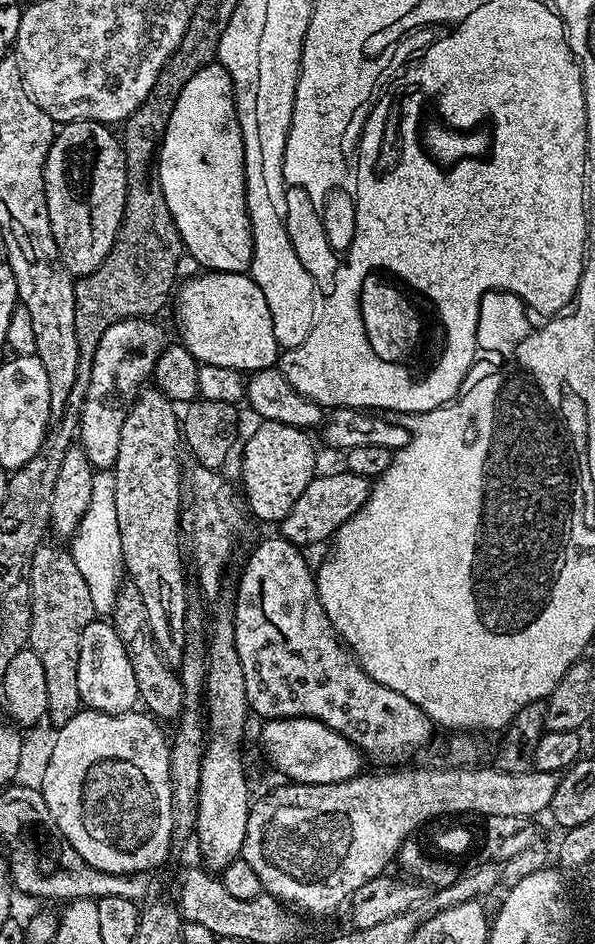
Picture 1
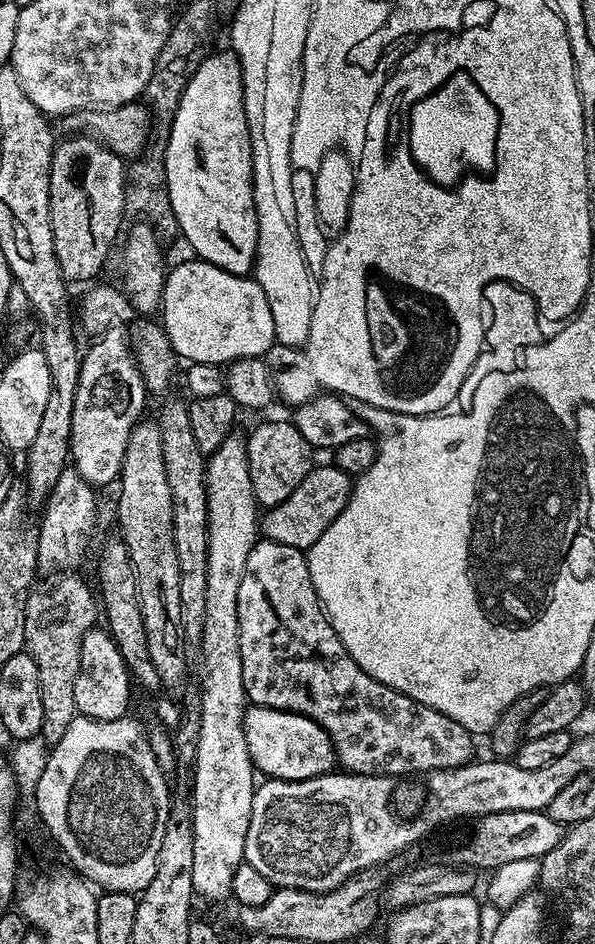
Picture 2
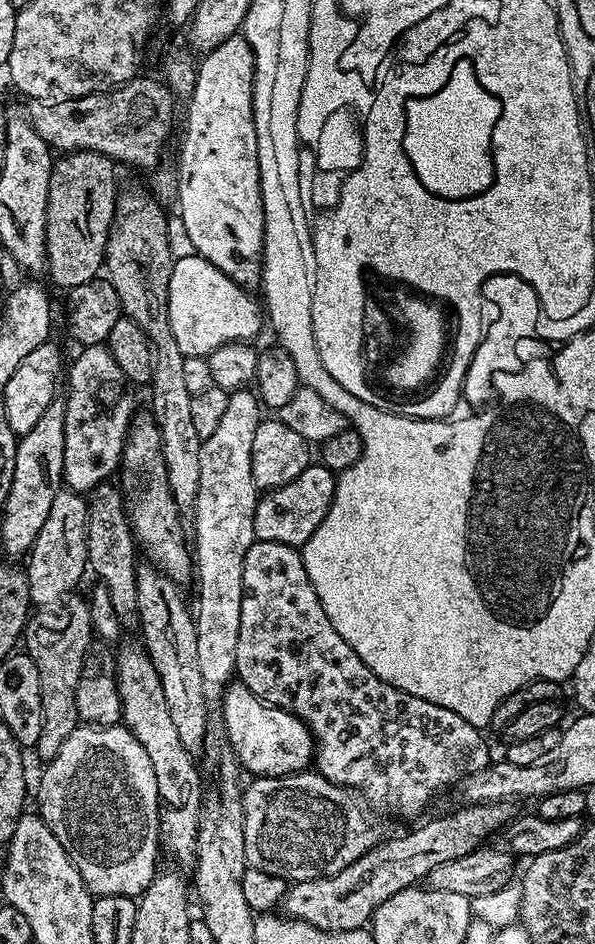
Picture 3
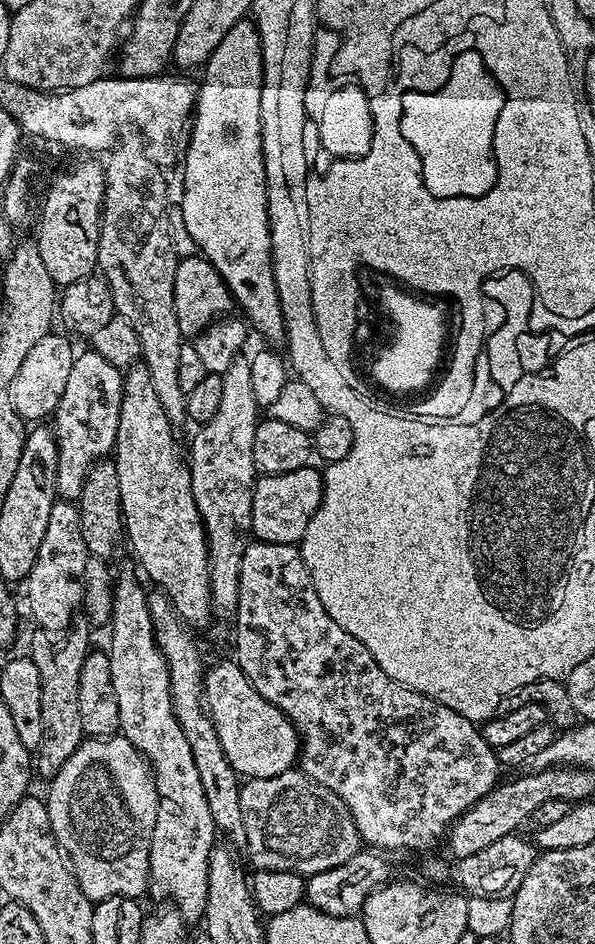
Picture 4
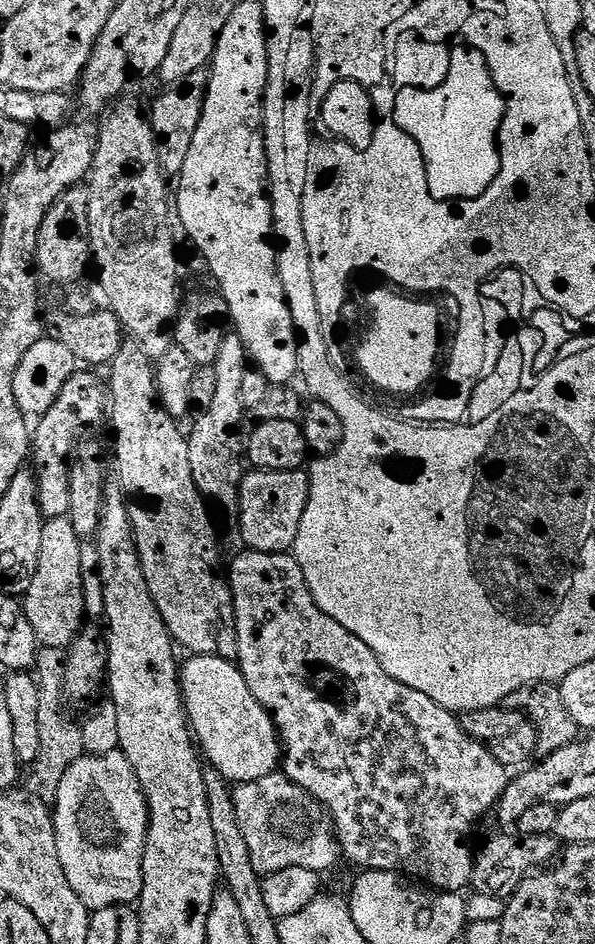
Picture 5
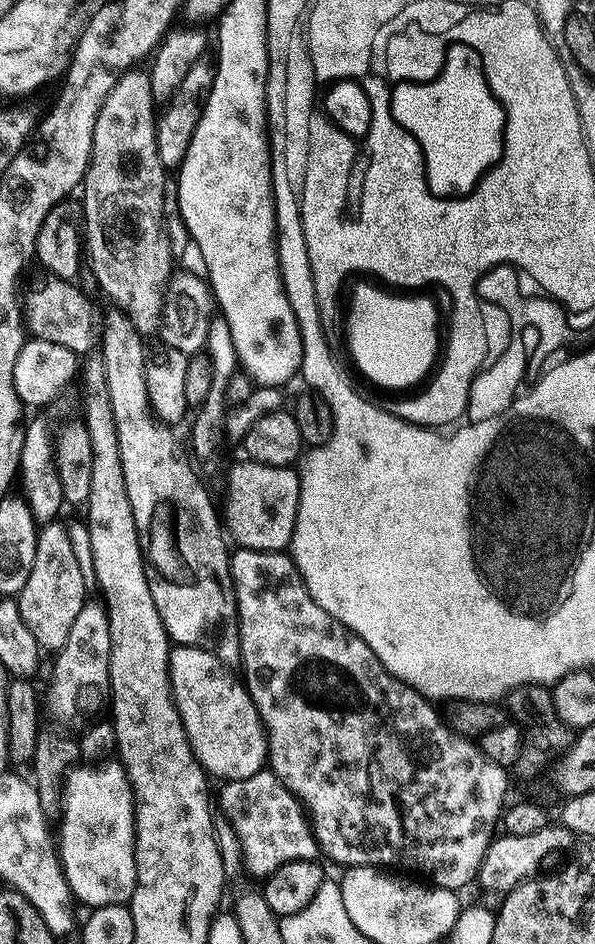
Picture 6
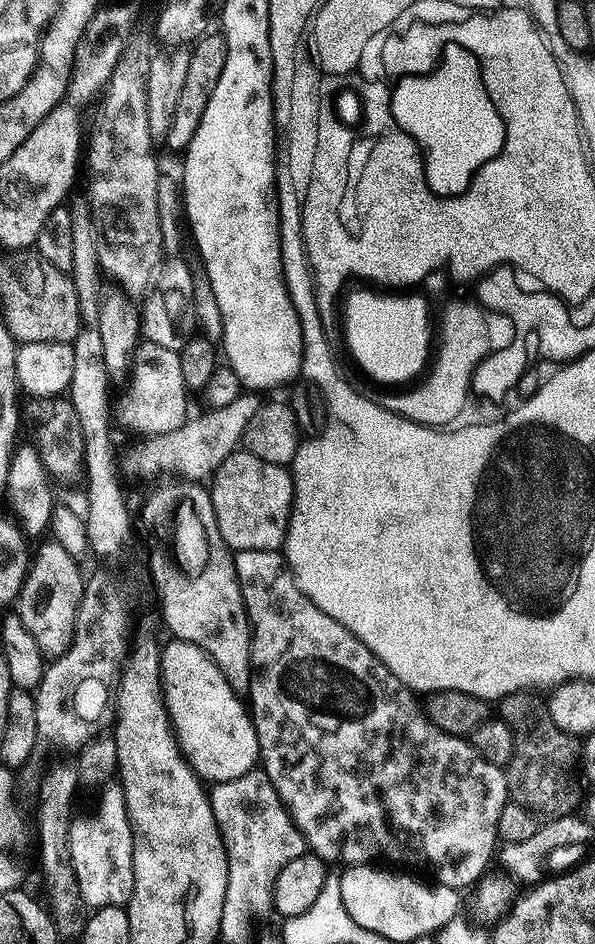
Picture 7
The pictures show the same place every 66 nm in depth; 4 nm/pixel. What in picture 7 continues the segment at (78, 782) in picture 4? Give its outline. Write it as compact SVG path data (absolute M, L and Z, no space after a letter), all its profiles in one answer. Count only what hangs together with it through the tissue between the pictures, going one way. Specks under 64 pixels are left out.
M108 786L99 793L100 805L96 808L93 816L84 816L73 819L68 827L68 842L73 846L88 844L88 849L84 853L75 857L76 877L80 887L80 899L85 905L89 904L89 909L105 908L114 906L124 908L128 900L132 897L134 890L134 862L132 861L132 831L128 821L128 811L124 805L124 792L119 786Z

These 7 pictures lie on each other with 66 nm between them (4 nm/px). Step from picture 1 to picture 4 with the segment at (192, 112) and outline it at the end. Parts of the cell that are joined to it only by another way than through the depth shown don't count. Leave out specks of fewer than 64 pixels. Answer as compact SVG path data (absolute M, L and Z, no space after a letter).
M251 19L239 20L226 30L226 38L218 42L203 72L192 140L182 157L184 193L180 196L180 216L189 238L220 272L238 308L240 304L243 319L272 343L269 345L280 346L285 343L284 315L272 269L260 121L264 63L260 35Z

